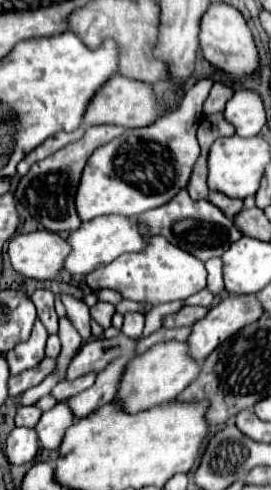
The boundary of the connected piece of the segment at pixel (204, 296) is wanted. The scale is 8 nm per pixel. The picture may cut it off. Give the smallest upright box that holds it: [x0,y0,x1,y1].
[185,289,215,307]

